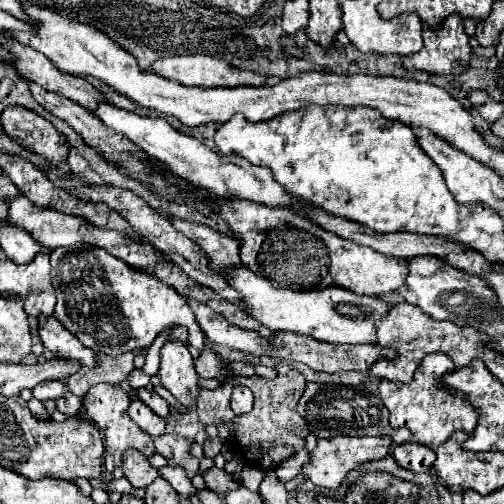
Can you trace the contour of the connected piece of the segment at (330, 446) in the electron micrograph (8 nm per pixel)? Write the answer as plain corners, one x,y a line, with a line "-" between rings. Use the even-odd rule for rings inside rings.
332,437
332,439
318,439
316,449
310,453
310,461
302,467
304,475
318,487
330,487
336,489
340,487
344,475
358,467
364,461
372,461
372,459
382,459
386,457
386,453
390,451
392,439
390,437

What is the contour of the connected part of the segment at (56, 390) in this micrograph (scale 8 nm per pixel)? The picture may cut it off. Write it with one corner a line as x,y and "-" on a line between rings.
44,381
32,389
32,397
46,401
46,399
56,399
66,393
66,385
62,381

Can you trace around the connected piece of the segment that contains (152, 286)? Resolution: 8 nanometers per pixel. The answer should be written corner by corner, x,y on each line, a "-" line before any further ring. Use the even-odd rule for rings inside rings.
80,245
80,247
56,247
50,251
50,265
52,265
52,285
56,289
56,311
54,317
74,333
86,347
94,351
102,351
106,355
118,357
126,351
134,351
136,347
152,345
154,337
160,335
166,327
184,325
190,333
190,345
198,351
204,349
204,333
194,321
194,313
186,305
186,299
176,293
170,285
162,283
158,277
144,273
126,265
124,261
116,259
108,251
94,247
94,245

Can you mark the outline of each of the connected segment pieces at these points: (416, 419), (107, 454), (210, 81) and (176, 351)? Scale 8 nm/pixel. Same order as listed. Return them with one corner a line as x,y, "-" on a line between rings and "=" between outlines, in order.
432,353
424,357
418,365
412,381
398,383
390,379
380,379
380,397
390,411
390,425
392,427
406,427
416,437
418,443
436,449
450,439
454,431
468,431
476,427
478,415
472,407
470,399
464,393
456,393
456,389
448,389
442,383
442,375
454,371
454,361
444,353
=
98,383
94,385
84,397
82,397
82,407
86,417
96,423
100,427
100,431
104,433
104,467
106,471
114,471
116,467
120,467
122,463
122,453
128,447
134,447
138,451
142,451
146,457
154,455
154,443
152,437
148,437
148,433
144,433
128,415
128,405
130,405
130,397
128,393
118,387
118,385
110,385
110,383
=
176,55
152,65
154,73
162,77
176,79
184,85
200,87
234,87
234,85
252,85
262,87
268,81
268,75
244,71
228,65
228,61
212,55
=
170,341
162,347
162,359
160,359
160,381
162,385
184,405
192,407
196,405
198,397
198,375
194,371
194,361
180,341

